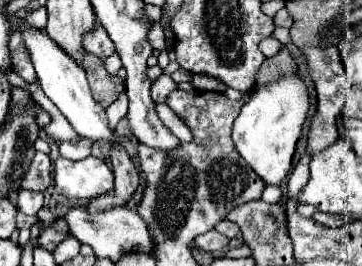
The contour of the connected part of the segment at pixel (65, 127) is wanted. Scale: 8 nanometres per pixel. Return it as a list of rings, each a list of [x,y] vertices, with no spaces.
[[[49,98],[37,100],[37,104],[39,104],[45,112],[51,114],[51,124],[43,128],[43,132],[45,132],[47,136],[51,136],[53,140],[61,140],[61,142],[65,142],[65,140],[69,140],[69,142],[71,142],[71,140],[77,140],[77,134],[75,134],[73,126],[63,118],[63,114],[59,114],[59,108],[55,108]]]

